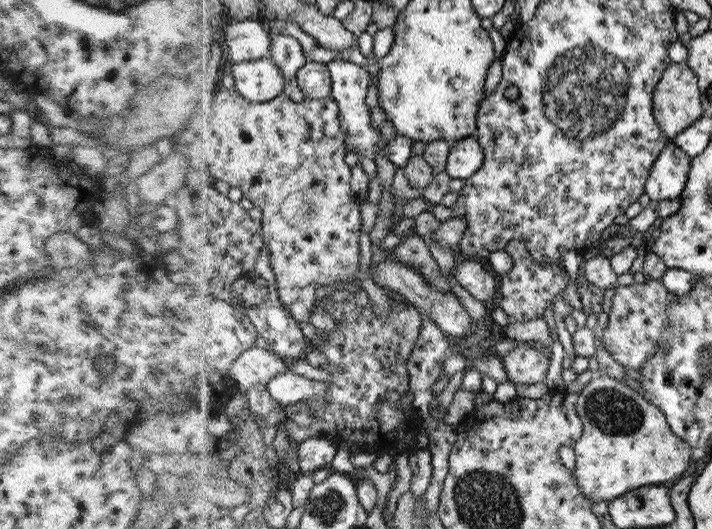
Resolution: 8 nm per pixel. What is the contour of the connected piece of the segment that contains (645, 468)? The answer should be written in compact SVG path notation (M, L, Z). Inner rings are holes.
M604 375L592 378L578 393L575 403L578 418L582 421L583 431L581 438L573 446L575 452L574 472L577 483L581 487L581 493L589 497L592 502L611 501L628 491L645 487L646 484L667 482L670 485L688 468L690 458L692 458L691 446L671 431L664 413L646 400L640 392L618 379Z

